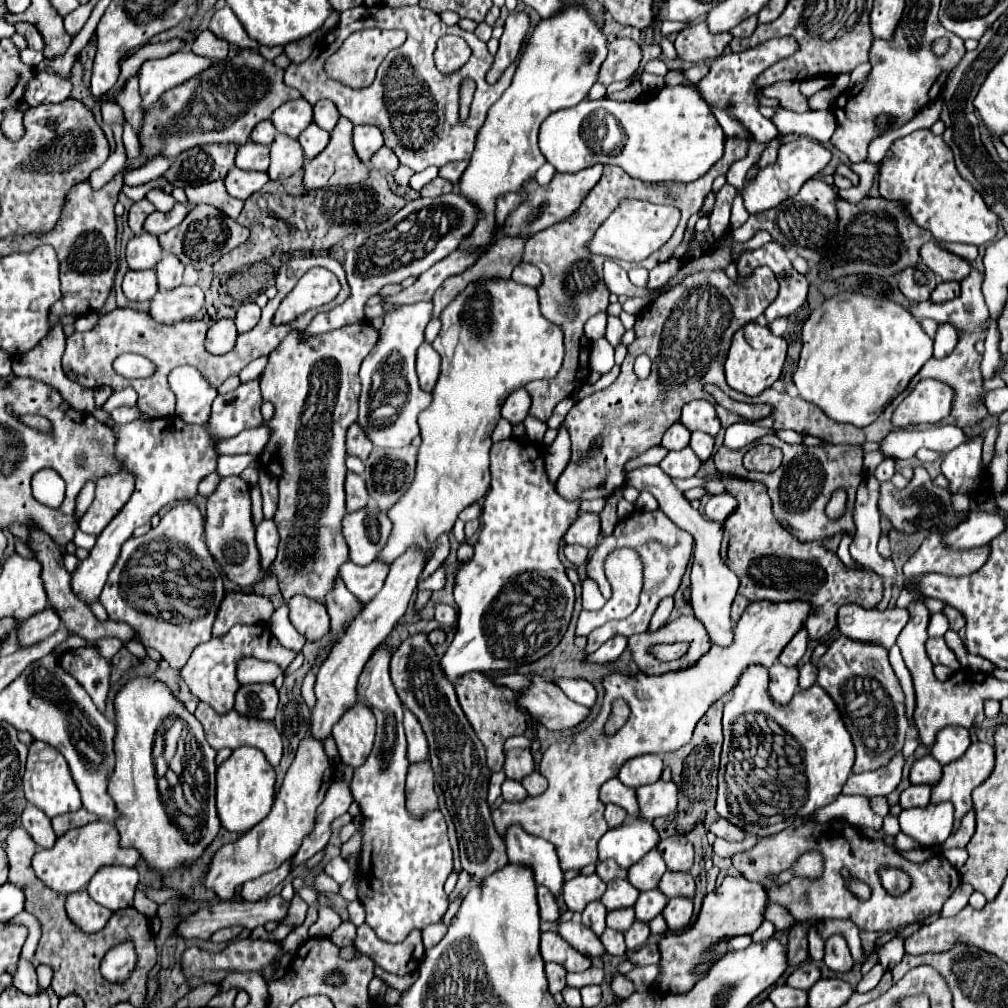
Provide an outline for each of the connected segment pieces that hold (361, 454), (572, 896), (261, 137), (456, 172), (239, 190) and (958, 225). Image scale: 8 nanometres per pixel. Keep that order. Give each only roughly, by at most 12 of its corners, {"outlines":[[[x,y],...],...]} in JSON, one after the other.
{"outlines":[[[347,429],[347,455],[365,461],[373,449],[367,435]],[[597,873],[563,885],[565,903],[581,913],[601,899],[605,881]],[[261,121],[253,129],[255,143],[271,145],[277,129],[273,123]],[[455,161],[439,169],[439,177],[457,185],[469,161]],[[233,167],[225,177],[229,195],[245,201],[267,173]],[[901,137],[879,163],[879,193],[907,203],[939,241],[997,235],[943,137]]]}

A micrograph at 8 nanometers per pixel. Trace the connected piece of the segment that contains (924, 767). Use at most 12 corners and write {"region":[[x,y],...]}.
{"region":[[931,755],[911,765],[909,781],[935,785],[943,767]]}

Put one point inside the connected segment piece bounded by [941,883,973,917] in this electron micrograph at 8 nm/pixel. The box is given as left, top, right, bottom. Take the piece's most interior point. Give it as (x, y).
(959, 899)

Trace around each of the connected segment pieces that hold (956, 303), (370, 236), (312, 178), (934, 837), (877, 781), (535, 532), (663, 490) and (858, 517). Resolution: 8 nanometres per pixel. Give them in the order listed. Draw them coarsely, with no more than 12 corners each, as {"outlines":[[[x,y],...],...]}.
{"outlines":[[[971,269],[963,293],[947,303],[909,307],[915,319],[983,331],[989,317],[983,273]],[[457,187],[413,199],[359,231],[343,269],[351,297],[303,339],[365,319],[389,283],[459,249],[479,209]],[[339,119],[329,145],[305,165],[305,187],[353,185],[369,171]],[[953,805],[905,809],[899,825],[923,847],[953,831]],[[899,751],[889,765],[851,775],[845,795],[889,795],[903,769]],[[491,447],[475,555],[455,579],[469,671],[533,663],[575,607],[545,447]],[[659,465],[631,471],[695,539],[691,605],[713,643],[731,643],[739,579],[723,563],[723,525],[695,511]],[[867,477],[853,509],[849,553],[857,565],[895,577],[877,553],[879,481]]]}

